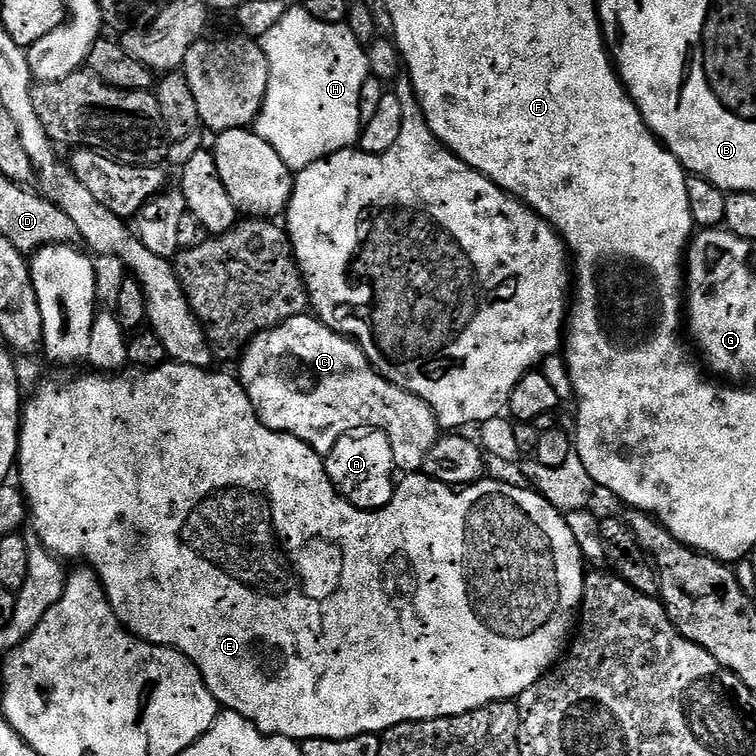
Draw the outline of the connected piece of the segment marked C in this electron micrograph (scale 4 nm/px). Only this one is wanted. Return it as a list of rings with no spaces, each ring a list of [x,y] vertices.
[[[305,314],[302,316],[295,316],[294,318],[290,318],[277,325],[276,328],[260,332],[255,339],[248,343],[248,347],[244,349],[242,355],[239,357],[238,365],[239,364],[240,372],[238,371],[238,379],[240,384],[246,390],[250,402],[254,406],[256,417],[258,417],[258,419],[270,430],[274,430],[275,432],[288,432],[294,438],[298,438],[302,442],[309,444],[315,452],[327,454],[334,444],[348,433],[355,433],[357,430],[376,429],[384,432],[385,435],[388,436],[395,452],[395,467],[399,469],[401,473],[416,474],[423,469],[426,458],[430,454],[430,450],[437,442],[438,425],[436,423],[436,415],[432,413],[432,407],[426,402],[419,400],[414,394],[410,394],[406,390],[402,390],[398,386],[388,383],[388,381],[376,371],[376,367],[369,362],[366,358],[366,354],[357,346],[355,340],[343,336],[342,334],[338,334],[334,330],[330,330],[315,315]]]

